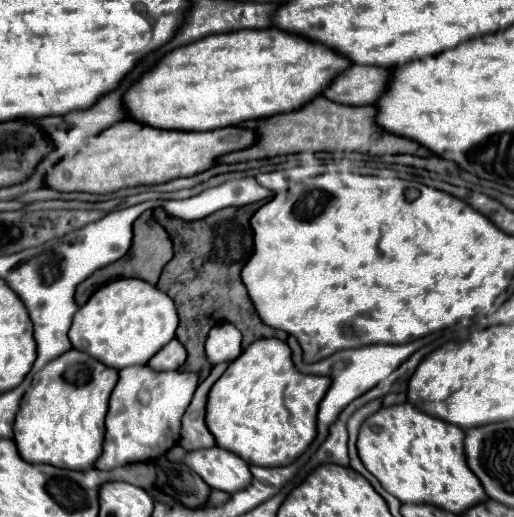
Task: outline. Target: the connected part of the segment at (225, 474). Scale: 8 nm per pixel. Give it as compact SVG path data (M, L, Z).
M175 446L169 452L169 458L175 462L185 462L191 470L195 470L211 488L223 490L227 494L239 492L251 484L249 464L241 460L237 454L213 446L195 452L185 452L181 446Z

